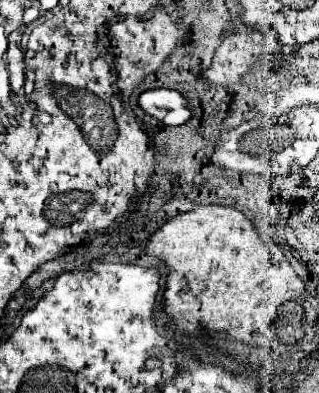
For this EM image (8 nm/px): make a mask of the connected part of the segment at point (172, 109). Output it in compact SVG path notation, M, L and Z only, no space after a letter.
M145 90L139 96L139 106L165 126L181 126L191 118L191 110L187 108L187 100L175 90Z

